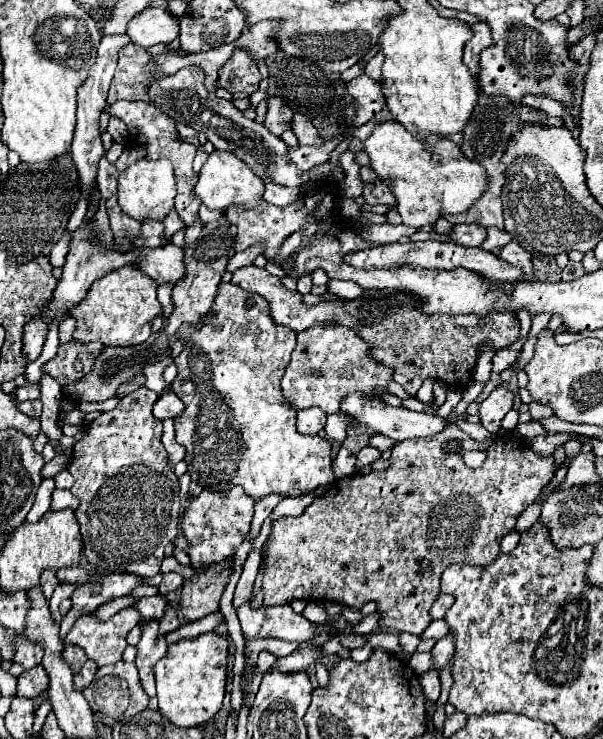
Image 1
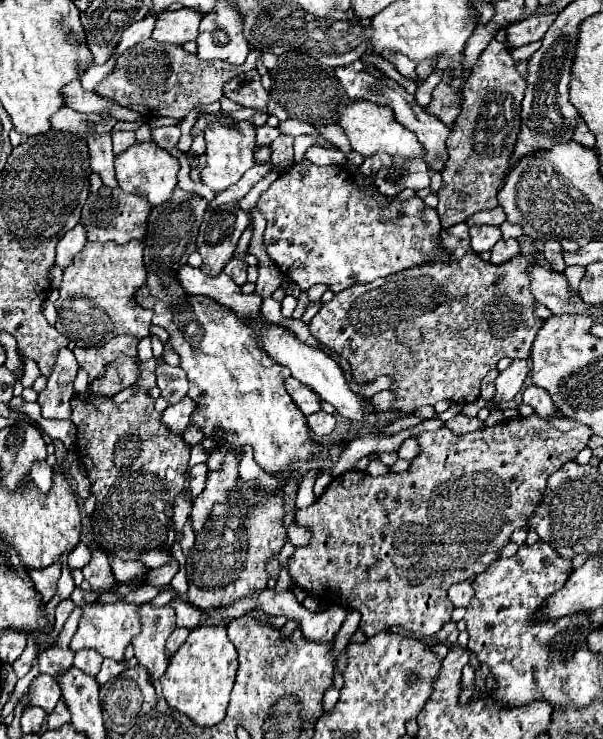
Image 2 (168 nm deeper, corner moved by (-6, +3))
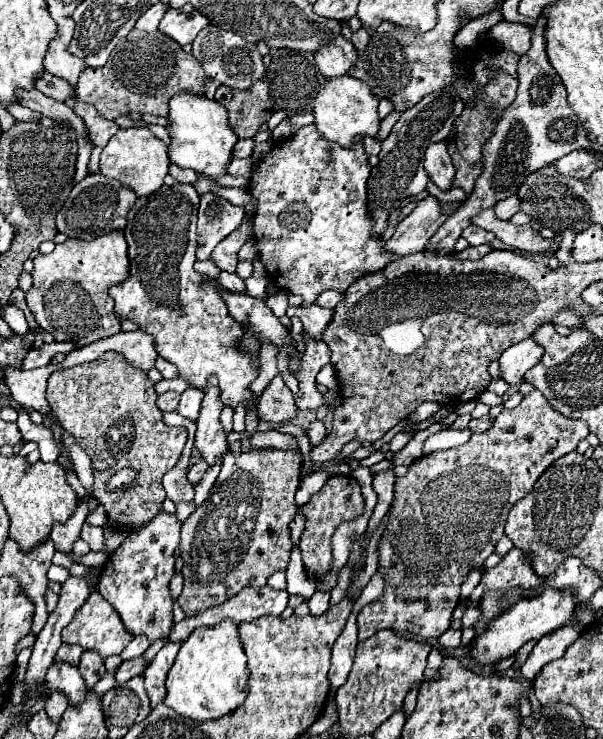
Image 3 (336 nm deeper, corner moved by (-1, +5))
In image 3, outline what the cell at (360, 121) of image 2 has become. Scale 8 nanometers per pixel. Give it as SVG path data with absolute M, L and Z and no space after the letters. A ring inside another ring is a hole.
M341 75L335 79L327 79L313 97L313 117L319 135L327 141L335 141L341 147L351 147L353 137L371 135L375 137L379 131L379 115L377 115L379 101L371 95L371 87L359 79L349 75Z

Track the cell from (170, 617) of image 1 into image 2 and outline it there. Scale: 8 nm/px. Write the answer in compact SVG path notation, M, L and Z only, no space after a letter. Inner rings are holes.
M176 627L176 629L172 631L172 635L168 637L168 655L172 655L172 653L178 651L178 647L186 641L188 633L190 633L188 627Z

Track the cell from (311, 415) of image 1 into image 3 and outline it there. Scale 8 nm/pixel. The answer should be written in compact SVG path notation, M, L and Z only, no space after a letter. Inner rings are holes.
M313 421L311 425L309 425L309 429L307 429L307 437L309 437L309 441L311 441L311 445L315 447L315 445L321 445L321 441L325 439L325 425L321 423L321 421Z

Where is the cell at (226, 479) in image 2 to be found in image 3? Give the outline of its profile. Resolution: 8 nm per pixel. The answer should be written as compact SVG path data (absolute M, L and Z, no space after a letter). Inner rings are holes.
M215 375L209 377L205 389L205 397L201 401L201 411L197 417L197 433L195 433L195 447L201 453L201 457L213 465L215 459L223 457L227 453L227 433L219 421L223 403L219 399L219 387Z

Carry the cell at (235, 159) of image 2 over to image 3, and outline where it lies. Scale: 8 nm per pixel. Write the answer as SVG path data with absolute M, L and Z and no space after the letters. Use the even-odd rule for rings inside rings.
M177 91L169 99L169 115L167 129L171 135L169 143L169 159L179 167L189 167L193 171L201 171L209 177L225 175L225 169L231 161L231 149L237 143L235 131L227 123L227 111L221 103L207 99L201 93Z

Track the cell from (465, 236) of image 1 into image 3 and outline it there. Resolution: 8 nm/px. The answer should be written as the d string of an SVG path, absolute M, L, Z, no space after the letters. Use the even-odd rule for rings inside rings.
M469 225L465 231L463 231L463 237L467 239L469 245L483 245L483 243L491 243L495 239L493 233L481 229L481 227L475 227L475 225Z

